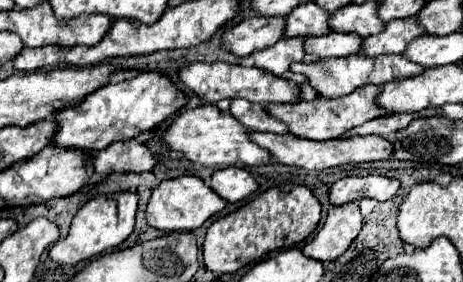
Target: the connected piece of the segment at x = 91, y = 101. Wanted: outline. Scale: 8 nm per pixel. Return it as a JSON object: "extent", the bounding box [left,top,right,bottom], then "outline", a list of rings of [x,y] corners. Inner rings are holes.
{"extent":[53,72,187,152],"outline":[[[141,72],[133,80],[123,80],[119,84],[107,84],[95,90],[79,106],[65,108],[63,112],[55,114],[59,122],[59,130],[53,138],[53,144],[65,146],[65,148],[77,148],[85,152],[97,152],[117,140],[131,140],[139,132],[143,134],[159,126],[163,120],[167,120],[171,114],[175,114],[179,108],[187,104],[187,96],[179,94],[177,100],[173,100],[173,104],[159,106],[157,90],[161,88],[161,84],[171,84],[171,80],[159,72]]]}

